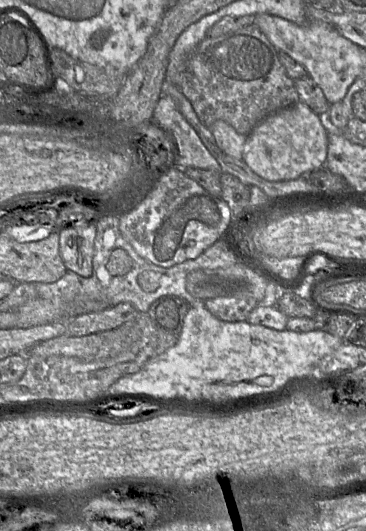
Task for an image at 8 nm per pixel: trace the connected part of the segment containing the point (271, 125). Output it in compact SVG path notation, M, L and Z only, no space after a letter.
M297 102L267 115L251 130L246 137L242 160L261 178L278 182L296 179L324 166L327 151L325 117Z

